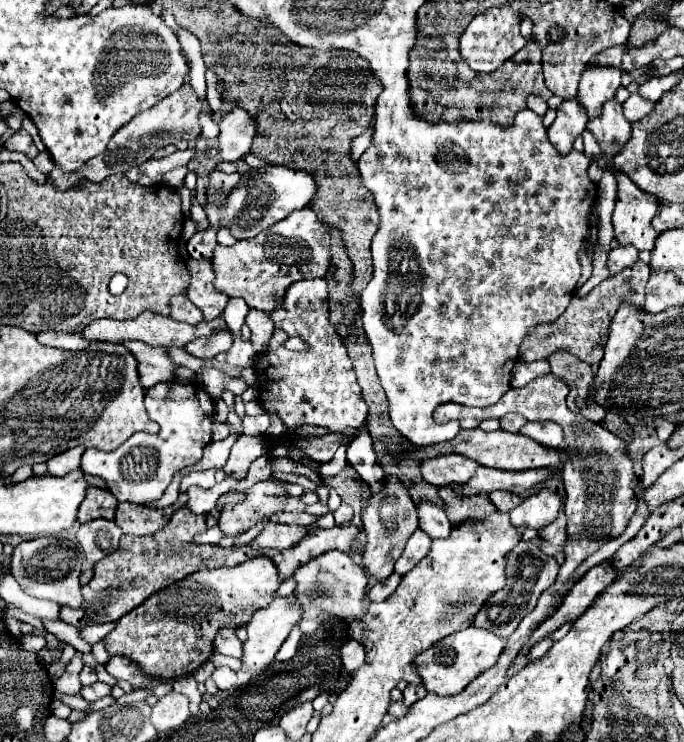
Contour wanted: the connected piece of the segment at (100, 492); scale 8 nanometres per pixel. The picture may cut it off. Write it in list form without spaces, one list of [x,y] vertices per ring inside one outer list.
[[[88,486],[86,488],[86,498],[78,508],[78,522],[90,522],[96,518],[106,518],[112,520],[114,512],[116,512],[116,498],[112,498],[112,494],[108,494],[108,490],[104,488],[96,488],[96,486]]]

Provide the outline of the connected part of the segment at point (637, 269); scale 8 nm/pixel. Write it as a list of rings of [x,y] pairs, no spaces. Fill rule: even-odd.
[[[638,260],[634,266],[624,268],[616,276],[600,282],[590,294],[582,298],[574,296],[566,312],[554,324],[538,326],[532,334],[528,334],[528,338],[520,346],[520,358],[526,362],[532,362],[532,360],[550,358],[558,350],[566,350],[568,354],[574,354],[576,358],[588,362],[590,366],[598,366],[606,346],[610,322],[618,312],[620,304],[624,300],[638,300],[638,308],[644,308],[644,286],[648,282],[648,276],[650,276],[648,264]]]

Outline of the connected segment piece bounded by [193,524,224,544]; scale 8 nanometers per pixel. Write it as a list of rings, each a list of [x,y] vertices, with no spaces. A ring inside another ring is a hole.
[[[216,524],[214,527],[208,529],[204,534],[195,536],[193,542],[197,544],[218,544],[220,539],[222,539],[222,534],[224,533],[220,530],[218,524]]]

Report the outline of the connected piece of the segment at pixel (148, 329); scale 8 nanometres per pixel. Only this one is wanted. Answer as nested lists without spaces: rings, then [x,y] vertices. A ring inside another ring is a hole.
[[[144,312],[138,318],[134,318],[134,320],[119,321],[108,318],[95,320],[90,326],[84,328],[82,334],[88,340],[102,340],[102,342],[112,342],[112,344],[120,344],[124,340],[140,340],[140,342],[146,342],[150,346],[180,346],[180,348],[184,348],[188,342],[192,342],[196,338],[206,338],[206,336],[210,336],[216,330],[230,330],[222,316],[218,316],[218,318],[210,320],[210,322],[204,320],[198,326],[190,326],[186,322],[176,322],[176,320],[168,318],[168,316]]]

